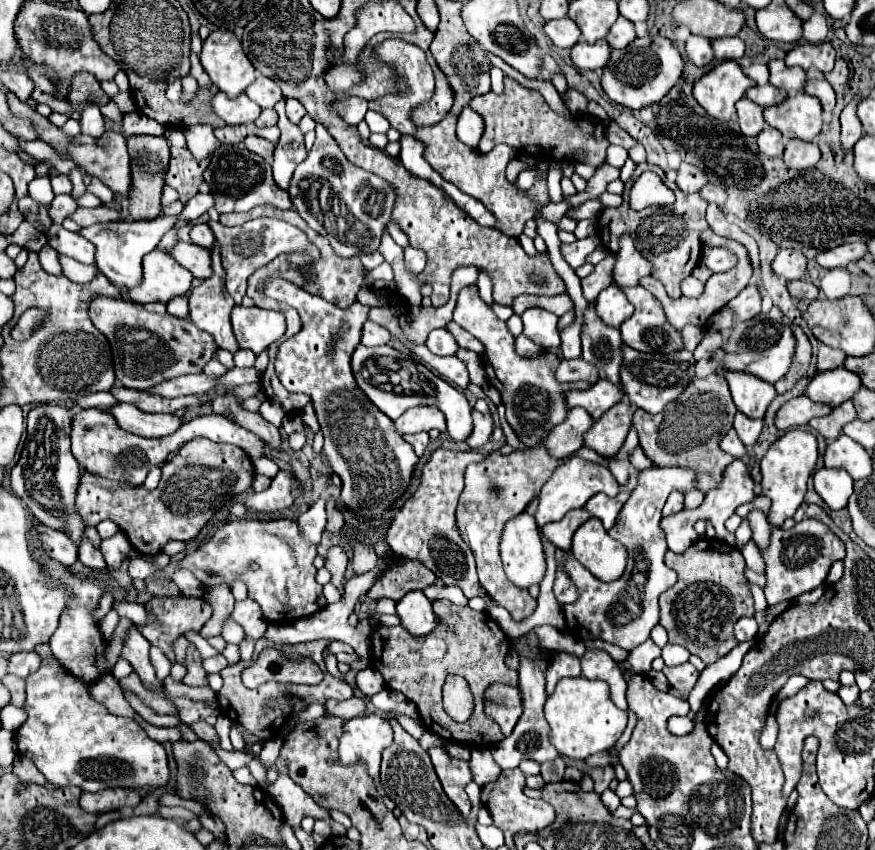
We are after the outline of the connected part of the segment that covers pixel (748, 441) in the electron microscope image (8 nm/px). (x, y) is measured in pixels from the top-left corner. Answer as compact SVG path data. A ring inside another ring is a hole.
M736 412L734 430L738 432L738 438L744 442L744 446L750 450L762 430L762 420L750 420L742 412Z

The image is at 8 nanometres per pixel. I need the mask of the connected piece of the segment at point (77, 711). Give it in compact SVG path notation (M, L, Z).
M54 656L42 658L40 668L38 668L34 674L30 674L30 676L26 678L26 702L24 702L24 710L28 712L28 720L16 730L16 736L18 736L18 738L16 738L18 752L20 752L20 756L30 758L30 760L36 764L36 768L46 776L46 780L52 782L52 784L58 784L58 786L78 786L78 788L82 788L84 792L100 792L100 790L104 790L104 788L134 788L134 790L142 792L142 794L146 794L146 792L144 792L146 786L162 788L162 786L166 786L168 780L170 780L170 768L168 768L168 760L166 760L166 750L164 750L164 746L162 746L160 742L148 738L148 734L144 732L144 728L142 728L140 724L136 724L134 720L110 714L104 704L100 704L98 700L94 700L94 696L92 696L90 690L88 690L88 684L86 684L84 680L80 680L80 678L76 678L76 676L64 672L64 670L60 668L60 664L56 662Z

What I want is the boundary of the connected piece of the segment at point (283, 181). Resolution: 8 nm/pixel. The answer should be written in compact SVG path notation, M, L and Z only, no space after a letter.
M283 97L274 107L278 113L278 128L280 128L282 136L276 146L274 162L272 162L274 180L282 190L288 190L296 166L300 162L304 162L308 156L308 152L304 148L304 136L300 134L298 126L294 126L286 116L285 102L286 98Z

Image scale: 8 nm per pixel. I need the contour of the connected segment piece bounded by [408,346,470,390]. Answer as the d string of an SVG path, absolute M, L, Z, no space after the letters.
M408 346L414 354L421 361L425 362L434 368L444 380L448 380L450 384L466 390L470 380L468 380L468 372L466 372L466 366L456 358L456 356L450 356L450 358L440 358L440 356L434 356L426 346Z

